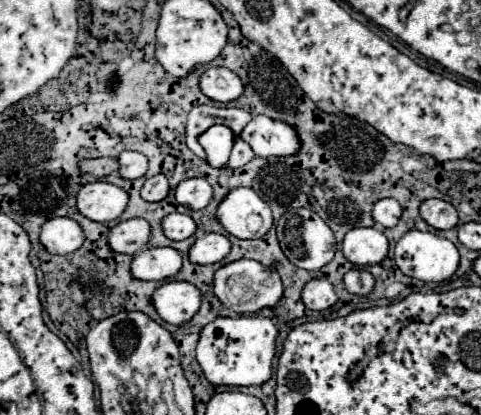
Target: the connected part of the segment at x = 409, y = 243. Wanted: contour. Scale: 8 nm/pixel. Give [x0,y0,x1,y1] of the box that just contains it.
[394,231,460,283]

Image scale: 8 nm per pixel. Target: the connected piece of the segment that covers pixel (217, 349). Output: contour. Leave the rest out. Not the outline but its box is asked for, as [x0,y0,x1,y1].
[196,317,278,385]

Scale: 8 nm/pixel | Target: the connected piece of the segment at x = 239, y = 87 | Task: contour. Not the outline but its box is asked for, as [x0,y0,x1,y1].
[200,69,244,103]

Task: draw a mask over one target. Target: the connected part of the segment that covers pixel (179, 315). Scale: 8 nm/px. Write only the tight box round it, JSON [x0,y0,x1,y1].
[152,281,200,325]

